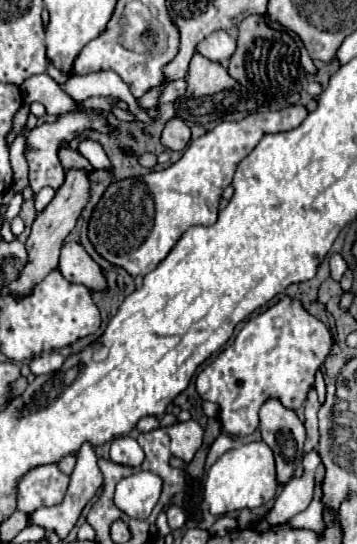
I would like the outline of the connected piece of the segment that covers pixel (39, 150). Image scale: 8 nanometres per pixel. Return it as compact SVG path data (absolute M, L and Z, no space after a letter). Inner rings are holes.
M73 111L73 113L67 113L65 117L59 117L55 123L43 123L35 129L27 129L25 131L25 159L27 159L27 165L29 165L29 185L31 189L37 193L41 191L45 185L53 187L53 189L59 189L63 179L65 179L65 171L57 159L57 149L63 145L63 143L69 143L71 139L75 137L81 137L87 129L97 129L97 131L109 131L109 127L105 125L105 121L99 117L99 115L93 115L89 111Z

